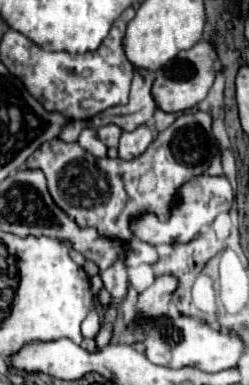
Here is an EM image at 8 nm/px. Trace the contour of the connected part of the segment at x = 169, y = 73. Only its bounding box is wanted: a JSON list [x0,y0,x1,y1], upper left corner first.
[152,40,218,112]

